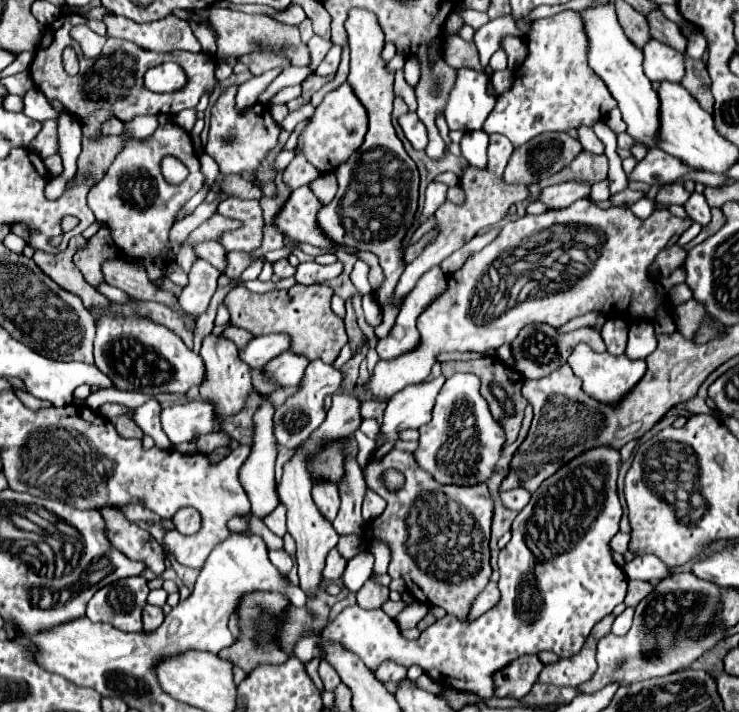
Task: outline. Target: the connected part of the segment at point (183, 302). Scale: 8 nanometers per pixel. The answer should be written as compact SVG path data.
M196 260L188 274L188 286L178 296L180 308L192 316L200 316L218 288L218 276L220 272L212 264L206 260Z

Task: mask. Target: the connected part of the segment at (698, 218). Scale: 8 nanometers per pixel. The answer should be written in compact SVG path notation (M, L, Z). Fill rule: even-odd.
M692 194L690 198L688 198L688 202L684 204L684 210L686 210L686 214L694 220L694 222L698 222L698 224L702 224L702 226L708 226L710 224L710 206L708 206L708 202L706 202L706 198L702 196L702 194Z

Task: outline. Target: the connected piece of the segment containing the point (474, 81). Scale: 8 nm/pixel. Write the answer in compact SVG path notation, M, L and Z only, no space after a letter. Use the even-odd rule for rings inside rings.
M460 68L456 84L446 106L446 122L450 130L482 129L488 114L494 109L496 97L487 94L489 77L483 72Z

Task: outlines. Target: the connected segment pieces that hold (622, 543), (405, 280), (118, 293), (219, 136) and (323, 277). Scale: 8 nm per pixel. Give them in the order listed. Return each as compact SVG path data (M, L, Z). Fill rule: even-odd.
M618 532L618 534L616 534L612 540L610 540L610 546L612 546L612 550L614 550L614 552L624 554L624 552L628 550L628 540L630 540L630 536L628 536L628 534Z
M490 134L490 144L488 144L488 164L486 168L476 168L472 164L464 166L462 168L462 176L460 176L460 182L458 186L462 188L464 192L464 202L462 204L454 204L454 202L444 202L434 218L436 218L436 226L432 230L436 230L436 236L424 246L424 250L410 262L406 264L398 284L396 284L396 292L392 294L392 300L404 300L412 288L416 286L416 282L420 280L422 274L426 274L430 268L434 268L438 262L442 262L446 256L450 256L454 250L458 250L464 242L468 242L472 236L476 236L482 228L490 228L490 226L496 226L506 214L508 214L508 208L516 202L522 202L522 200L528 200L530 198L530 190L528 186L510 186L502 180L502 172L504 172L504 166L508 162L512 154L512 144L506 136L500 136L500 134Z
M102 284L102 286L98 286L98 292L100 294L104 294L110 302L118 302L118 304L126 304L128 300L130 300L130 296L128 294L124 294L122 290L118 290L118 288L112 288L112 286L108 286L108 284Z
M228 88L212 106L208 144L204 152L208 152L218 162L220 172L224 176L230 176L230 174L240 176L242 172L256 174L262 160L266 160L268 152L278 144L280 126L272 120L268 108L262 104L254 104L244 112L236 110L234 94L236 94L236 88Z
M336 260L331 265L320 265L315 261L300 263L297 266L295 278L303 285L323 283L338 276L342 272L342 262Z

